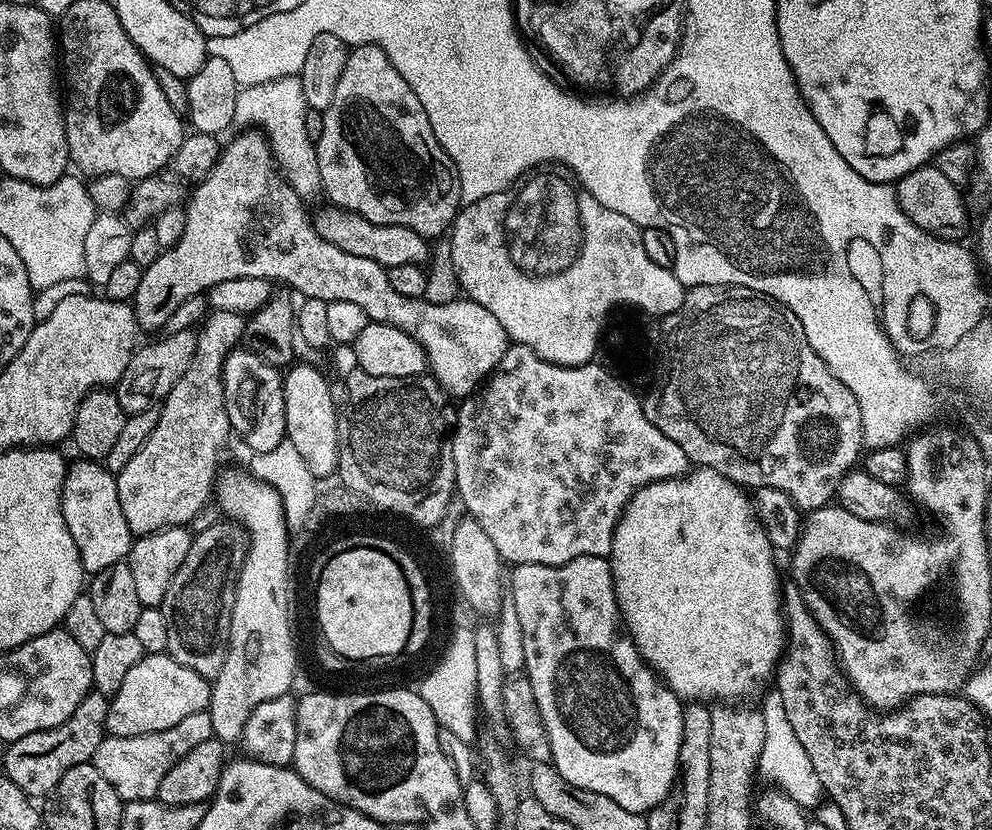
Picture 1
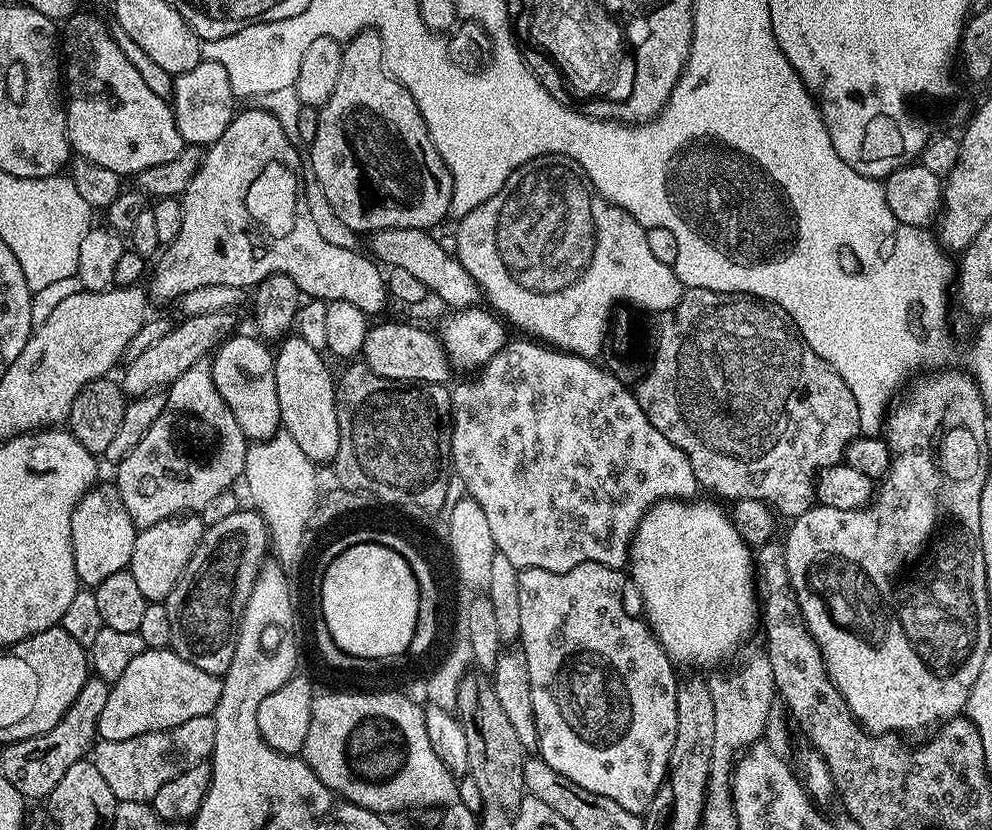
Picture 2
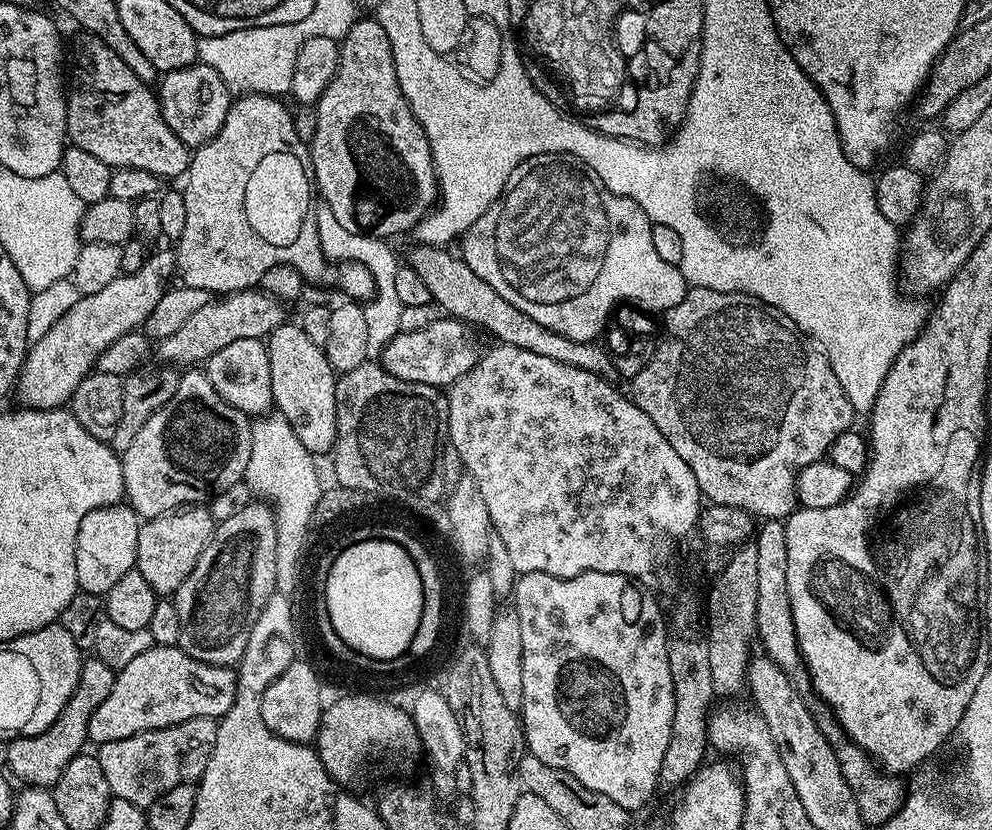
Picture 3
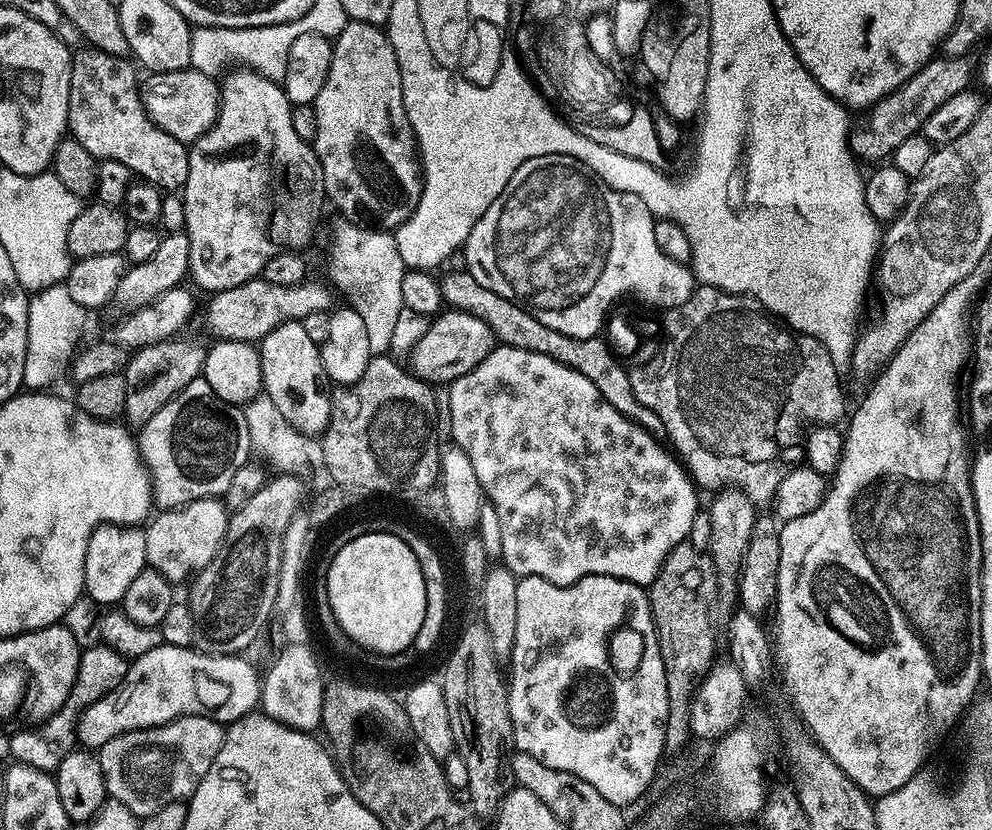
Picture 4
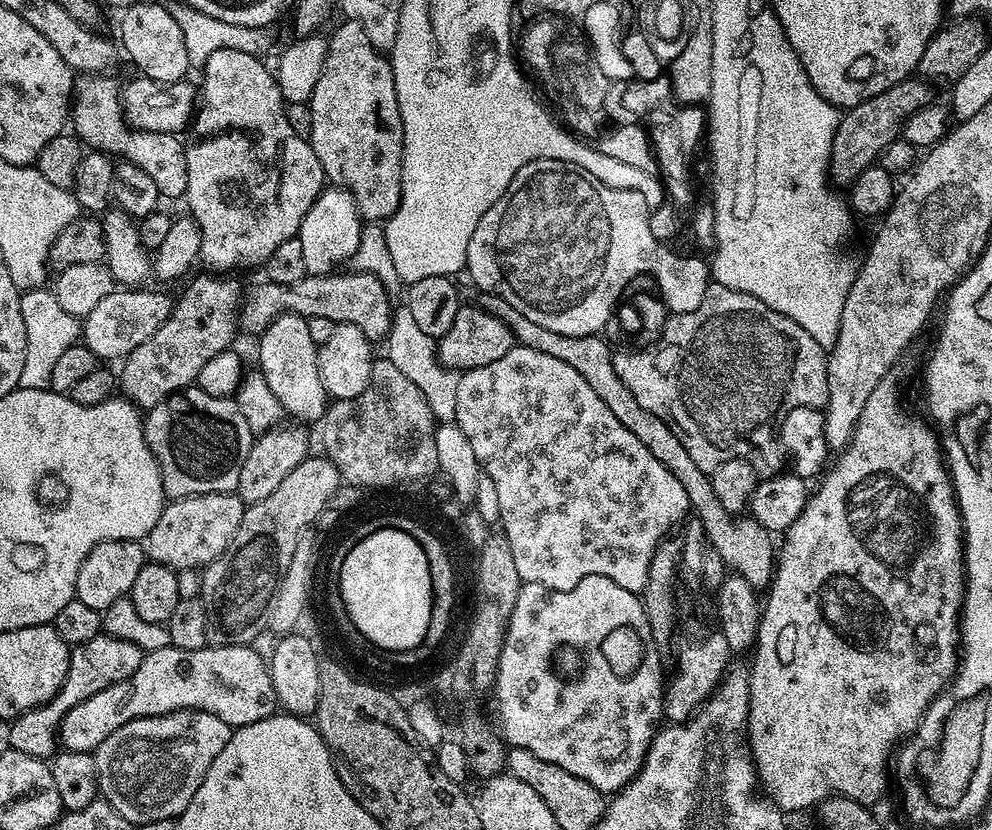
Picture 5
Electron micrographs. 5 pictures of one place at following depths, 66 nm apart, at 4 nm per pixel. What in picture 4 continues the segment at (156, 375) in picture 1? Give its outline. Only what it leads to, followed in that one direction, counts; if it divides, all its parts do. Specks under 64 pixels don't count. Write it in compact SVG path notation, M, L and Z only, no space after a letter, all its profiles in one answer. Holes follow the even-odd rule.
M263 278L247 280L242 286L211 293L208 304L208 332L219 340L241 340L255 345L266 338L270 330L291 320L303 322L310 314L328 312L333 307L333 289L315 284L312 278L302 284L275 284Z

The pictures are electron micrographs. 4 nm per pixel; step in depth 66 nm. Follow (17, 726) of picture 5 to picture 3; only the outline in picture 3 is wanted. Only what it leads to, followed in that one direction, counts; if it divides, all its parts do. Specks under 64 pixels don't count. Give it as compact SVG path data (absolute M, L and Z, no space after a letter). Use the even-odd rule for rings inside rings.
M85 659L80 666L80 681L74 694L70 694L66 706L62 706L62 714L54 718L51 726L33 736L17 736L15 740L8 741L7 771L17 781L20 779L19 783L24 786L51 789L56 785L58 778L62 778L62 770L66 770L66 766L70 766L70 762L85 751L84 744L89 743L90 714L102 706L110 690L114 690L115 681L116 672L106 666L106 662Z

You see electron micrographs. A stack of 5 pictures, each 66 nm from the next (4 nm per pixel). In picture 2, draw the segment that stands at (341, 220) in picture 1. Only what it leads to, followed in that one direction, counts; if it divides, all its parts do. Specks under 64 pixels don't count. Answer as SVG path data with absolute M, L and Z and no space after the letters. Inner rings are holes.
M387 228L371 233L371 255L381 265L398 270L410 270L428 287L429 293L439 295L449 309L475 308L481 303L480 284L470 278L466 266L451 251L448 252L432 237L431 231L422 228Z

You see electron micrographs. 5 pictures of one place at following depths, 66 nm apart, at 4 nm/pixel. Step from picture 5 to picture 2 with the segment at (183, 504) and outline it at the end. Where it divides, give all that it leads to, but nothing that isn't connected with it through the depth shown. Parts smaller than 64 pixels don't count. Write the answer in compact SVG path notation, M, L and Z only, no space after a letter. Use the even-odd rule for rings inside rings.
M185 514L171 516L162 522L154 522L154 526L139 529L134 538L134 550L130 554L130 562L126 569L134 574L134 582L138 590L150 602L167 601L170 590L182 578L198 542L202 542L206 525L200 521L199 515Z

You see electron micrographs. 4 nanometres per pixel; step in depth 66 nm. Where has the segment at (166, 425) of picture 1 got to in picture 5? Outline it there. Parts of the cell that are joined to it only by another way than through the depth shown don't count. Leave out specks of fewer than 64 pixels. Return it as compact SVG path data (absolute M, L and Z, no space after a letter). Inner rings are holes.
M189 386L163 402L147 409L144 422L144 437L160 463L164 475L164 491L169 497L201 496L211 492L236 492L240 481L240 471L254 443L254 433L246 422L244 409L235 399L211 397L197 386Z

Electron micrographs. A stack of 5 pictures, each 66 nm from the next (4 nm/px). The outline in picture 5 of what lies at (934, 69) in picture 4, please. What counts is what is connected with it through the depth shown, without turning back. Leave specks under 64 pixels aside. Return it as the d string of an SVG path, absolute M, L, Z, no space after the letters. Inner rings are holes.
M909 78L882 90L882 94L874 94L847 109L834 130L828 159L831 179L848 186L858 178L858 174L862 174L862 170L873 167L886 146L890 146L890 142L901 135L905 120L909 120L918 109L933 103L934 97L927 87L931 88L923 79Z

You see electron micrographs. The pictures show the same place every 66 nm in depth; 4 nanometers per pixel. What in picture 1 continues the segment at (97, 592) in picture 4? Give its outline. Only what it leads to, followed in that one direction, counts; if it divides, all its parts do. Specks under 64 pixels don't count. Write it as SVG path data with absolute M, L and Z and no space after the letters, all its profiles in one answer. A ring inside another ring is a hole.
M87 458L68 464L62 490L62 518L66 518L66 530L78 546L80 561L85 573L95 574L106 566L121 563L132 549L133 535L126 526L126 514L122 514L122 502L118 502L118 486L113 473L103 463Z

